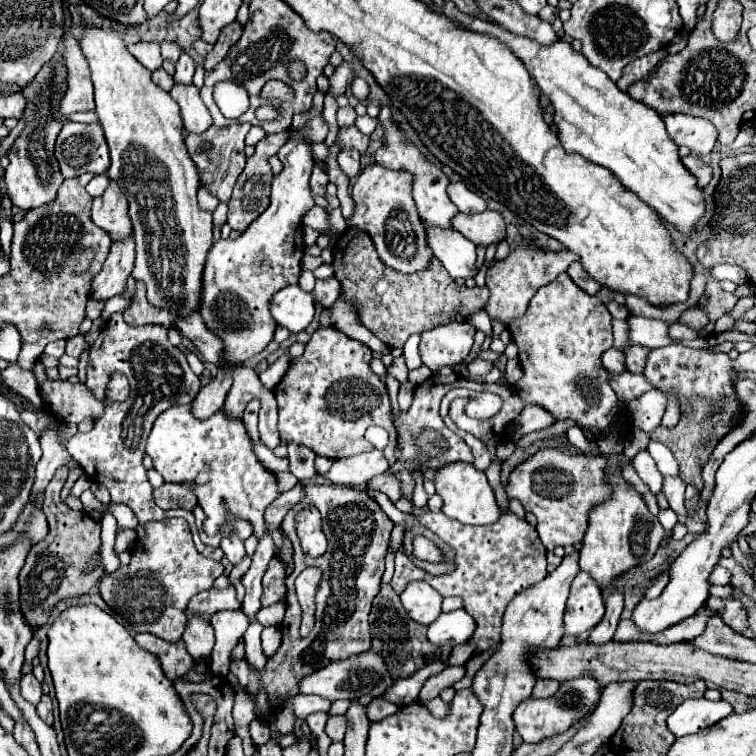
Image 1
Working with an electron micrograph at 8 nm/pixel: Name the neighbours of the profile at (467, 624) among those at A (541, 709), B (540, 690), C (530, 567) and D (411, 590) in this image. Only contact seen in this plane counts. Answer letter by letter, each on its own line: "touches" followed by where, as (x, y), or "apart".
A: apart
B: apart
C: touches (474, 622)
D: touches (435, 619)

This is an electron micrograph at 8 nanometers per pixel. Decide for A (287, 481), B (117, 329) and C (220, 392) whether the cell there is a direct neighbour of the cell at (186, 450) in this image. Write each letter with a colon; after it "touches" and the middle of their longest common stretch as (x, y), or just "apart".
A: touches (276, 482)
B: touches (157, 417)
C: touches (203, 419)

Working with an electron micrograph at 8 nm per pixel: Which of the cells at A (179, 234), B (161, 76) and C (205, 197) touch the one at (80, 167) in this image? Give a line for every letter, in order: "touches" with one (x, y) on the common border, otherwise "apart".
A: touches (107, 145)
B: apart
C: apart

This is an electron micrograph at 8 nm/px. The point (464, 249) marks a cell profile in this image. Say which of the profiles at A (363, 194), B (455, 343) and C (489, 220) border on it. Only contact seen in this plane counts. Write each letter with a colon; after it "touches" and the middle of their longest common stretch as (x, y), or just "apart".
A: touches (426, 240)
B: apart
C: touches (465, 236)

